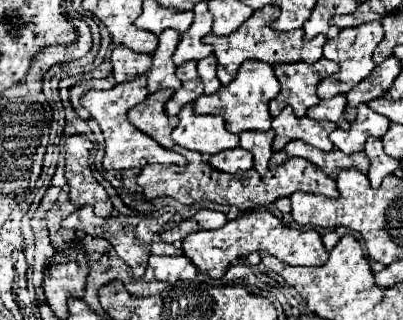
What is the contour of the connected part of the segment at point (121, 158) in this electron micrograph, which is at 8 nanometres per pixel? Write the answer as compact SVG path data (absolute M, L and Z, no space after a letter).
M144 75L134 77L126 83L114 85L108 91L96 91L90 89L80 97L80 105L98 121L104 139L106 139L106 155L104 155L104 169L132 169L132 167L144 167L144 165L152 165L152 163L176 163L176 165L184 165L186 159L174 151L162 149L154 139L150 139L148 135L142 135L126 117L128 109L142 103L146 99L148 91L146 91L146 79Z

